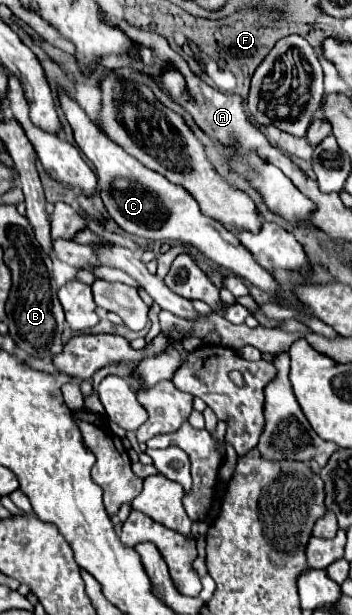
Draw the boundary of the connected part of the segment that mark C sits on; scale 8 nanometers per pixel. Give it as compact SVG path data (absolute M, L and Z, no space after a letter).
M59 89L59 103L69 121L75 143L83 151L83 155L93 163L97 173L97 191L103 199L103 205L109 217L127 233L143 237L143 239L173 239L185 245L193 245L203 257L213 261L219 267L229 269L231 273L251 281L255 287L277 297L277 283L263 267L253 261L253 255L243 249L237 237L227 231L217 219L201 213L197 201L179 185L169 183L163 175L147 169L135 157L125 153L115 141L111 141L91 119L89 115L73 101L65 91Z

